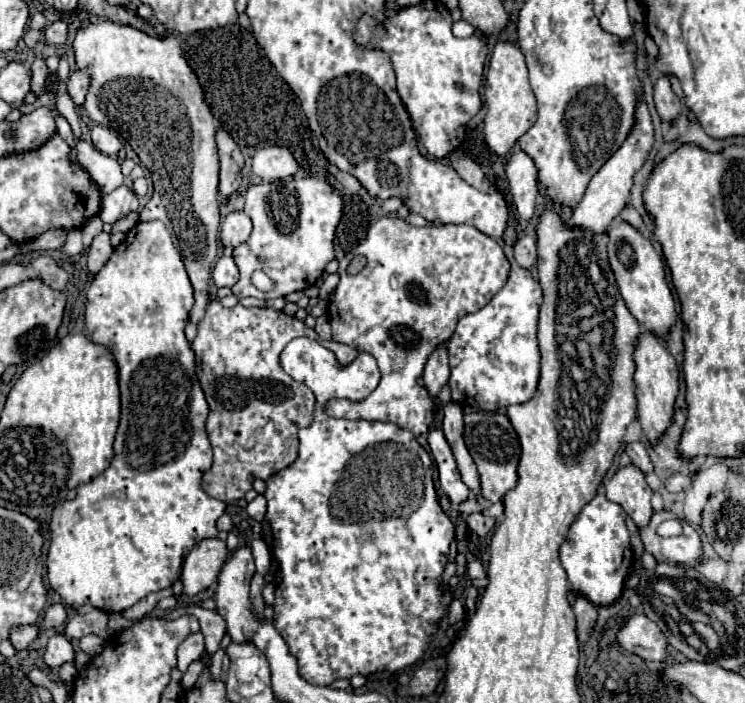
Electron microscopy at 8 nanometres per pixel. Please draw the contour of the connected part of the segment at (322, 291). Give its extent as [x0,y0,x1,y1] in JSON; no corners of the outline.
[319,273,339,298]

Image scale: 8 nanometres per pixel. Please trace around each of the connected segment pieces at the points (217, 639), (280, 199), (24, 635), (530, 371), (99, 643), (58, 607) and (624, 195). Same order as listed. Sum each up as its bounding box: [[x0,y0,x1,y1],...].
[[164,606,227,656],[231,176,343,300],[9,626,39,650],[447,254,543,412],[79,634,105,656],[41,604,67,630],[565,102,655,234]]

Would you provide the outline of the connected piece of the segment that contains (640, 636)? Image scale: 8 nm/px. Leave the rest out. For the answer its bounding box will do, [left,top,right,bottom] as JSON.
[617,614,667,662]

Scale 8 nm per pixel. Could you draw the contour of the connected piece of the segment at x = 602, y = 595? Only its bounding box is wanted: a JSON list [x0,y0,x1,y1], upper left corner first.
[561,492,633,606]

